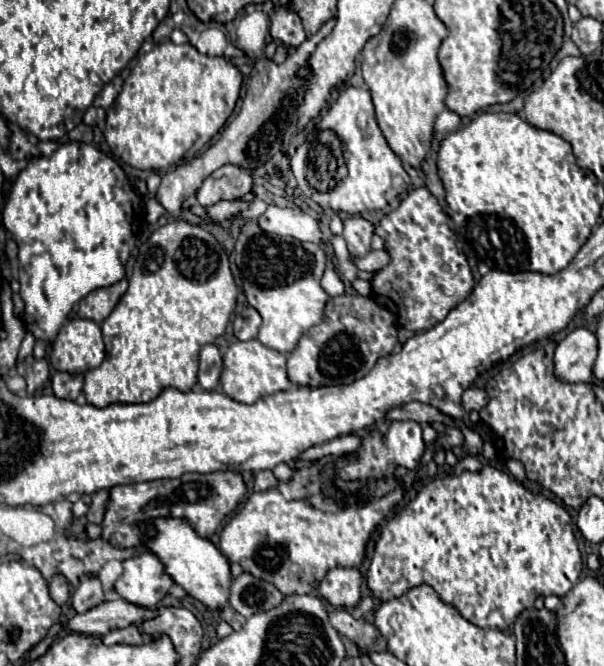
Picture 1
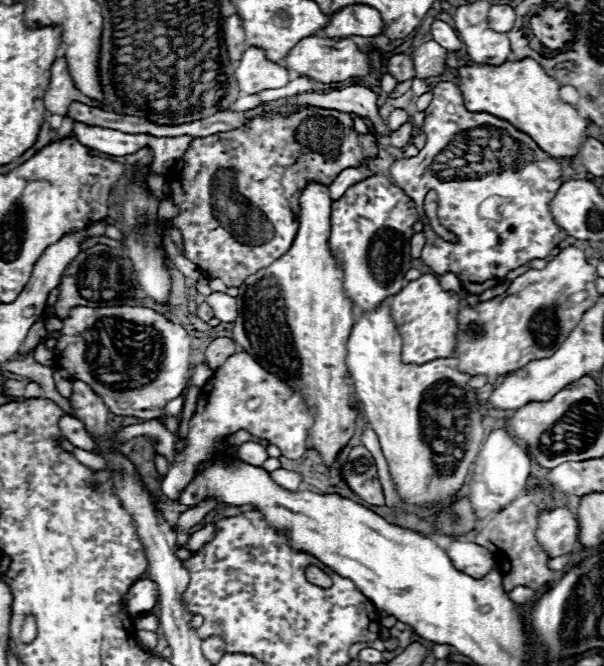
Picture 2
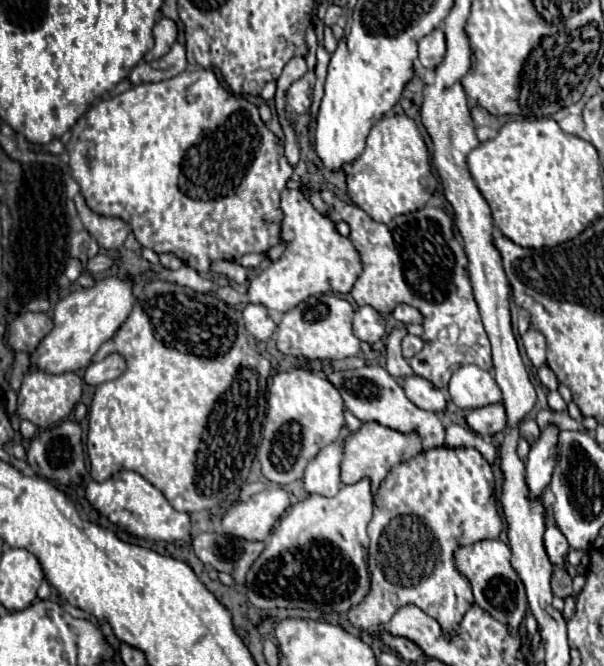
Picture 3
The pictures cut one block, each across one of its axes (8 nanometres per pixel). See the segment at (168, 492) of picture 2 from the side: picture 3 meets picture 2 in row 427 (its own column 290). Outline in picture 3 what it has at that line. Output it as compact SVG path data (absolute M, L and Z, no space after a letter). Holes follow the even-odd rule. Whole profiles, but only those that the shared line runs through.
M286 188L282 192L280 210L280 242L286 244L286 250L276 262L252 276L248 286L248 300L252 304L262 304L268 310L286 314L308 296L326 292L350 292L362 270L360 256L350 240L336 230L330 218L316 212L300 190Z

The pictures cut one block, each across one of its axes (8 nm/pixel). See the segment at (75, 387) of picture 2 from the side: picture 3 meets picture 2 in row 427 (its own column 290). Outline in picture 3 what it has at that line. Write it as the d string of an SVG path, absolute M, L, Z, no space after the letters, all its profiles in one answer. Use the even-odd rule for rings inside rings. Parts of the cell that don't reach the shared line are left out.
M306 72L302 78L298 78L296 82L292 82L292 86L288 88L288 92L286 92L286 104L296 114L304 114L304 112L310 110L314 82L316 82L316 74L314 72Z

